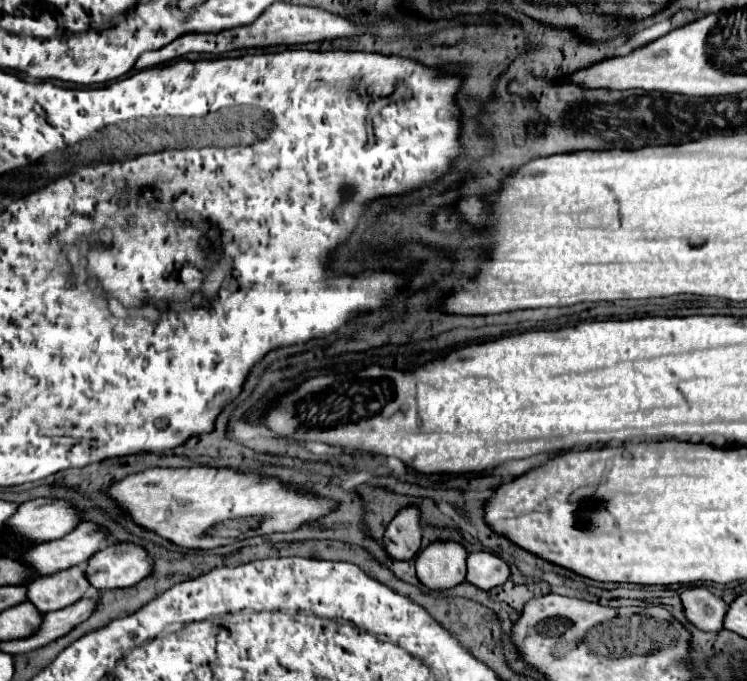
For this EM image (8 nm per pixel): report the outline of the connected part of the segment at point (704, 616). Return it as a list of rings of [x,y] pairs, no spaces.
[[[685,588],[681,592],[681,602],[685,608],[685,616],[697,628],[707,632],[719,632],[723,628],[723,618],[729,606],[721,598],[713,596],[707,588]]]

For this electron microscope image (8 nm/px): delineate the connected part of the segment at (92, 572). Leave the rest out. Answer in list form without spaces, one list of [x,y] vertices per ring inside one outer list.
[[[119,542],[91,556],[85,572],[91,586],[97,590],[127,588],[151,576],[153,562],[149,560],[149,552],[143,546]]]

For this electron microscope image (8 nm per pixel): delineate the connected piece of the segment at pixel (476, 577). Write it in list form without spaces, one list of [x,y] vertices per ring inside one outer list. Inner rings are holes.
[[[471,552],[467,558],[467,582],[477,588],[491,590],[511,576],[509,564],[491,552]]]

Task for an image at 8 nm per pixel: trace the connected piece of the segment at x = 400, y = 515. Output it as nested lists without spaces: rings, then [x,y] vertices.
[[[405,506],[397,512],[397,516],[389,522],[383,544],[389,556],[397,560],[409,560],[419,552],[421,546],[421,512],[419,508]]]

